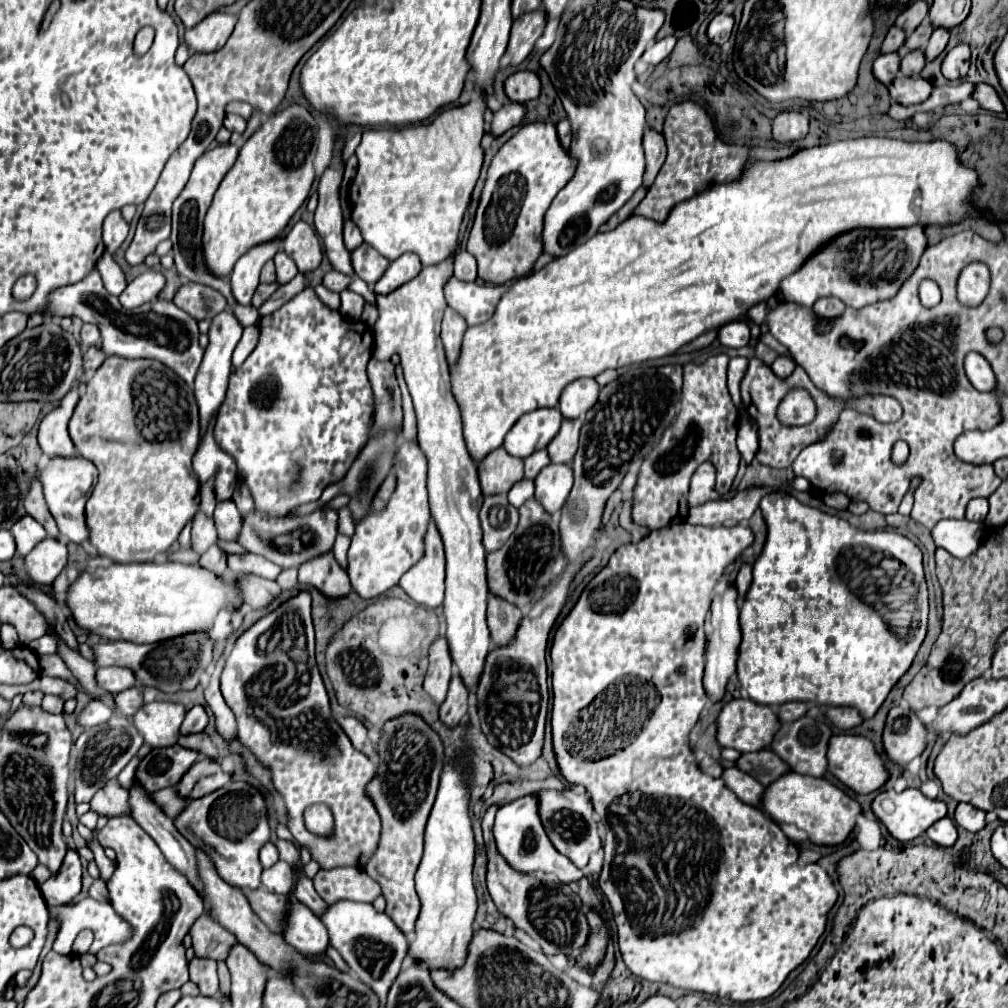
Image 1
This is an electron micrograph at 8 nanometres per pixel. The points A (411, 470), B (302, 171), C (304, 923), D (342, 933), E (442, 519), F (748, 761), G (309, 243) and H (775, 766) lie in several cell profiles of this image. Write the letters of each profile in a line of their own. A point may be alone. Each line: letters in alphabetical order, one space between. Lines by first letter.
A
B
C
D
E
F H
G

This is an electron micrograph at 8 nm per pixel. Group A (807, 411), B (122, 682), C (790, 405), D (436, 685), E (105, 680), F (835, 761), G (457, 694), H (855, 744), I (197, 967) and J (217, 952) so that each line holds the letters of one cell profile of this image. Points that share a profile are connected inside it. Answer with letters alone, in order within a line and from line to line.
A C
B E
D
F H
G
I
J

